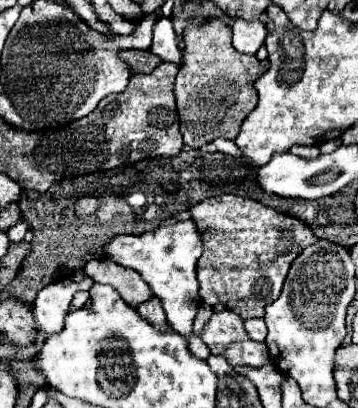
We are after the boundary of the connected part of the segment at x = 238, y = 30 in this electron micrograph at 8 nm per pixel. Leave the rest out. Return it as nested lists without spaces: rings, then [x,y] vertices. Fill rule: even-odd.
[[[236,19],[232,25],[234,33],[234,47],[240,53],[256,53],[266,39],[266,27],[262,21],[246,21],[246,19]]]

